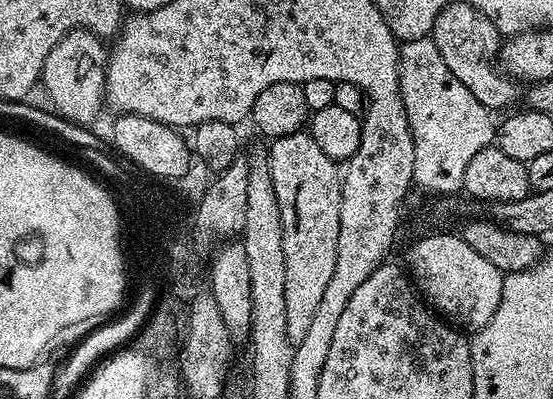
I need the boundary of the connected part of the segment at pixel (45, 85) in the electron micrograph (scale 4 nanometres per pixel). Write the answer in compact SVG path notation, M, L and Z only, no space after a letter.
M74 29L65 34L49 51L43 64L41 74L41 89L47 92L51 100L50 108L65 120L81 125L90 126L91 120L105 105L105 83L107 82L108 46L104 38L87 29Z

